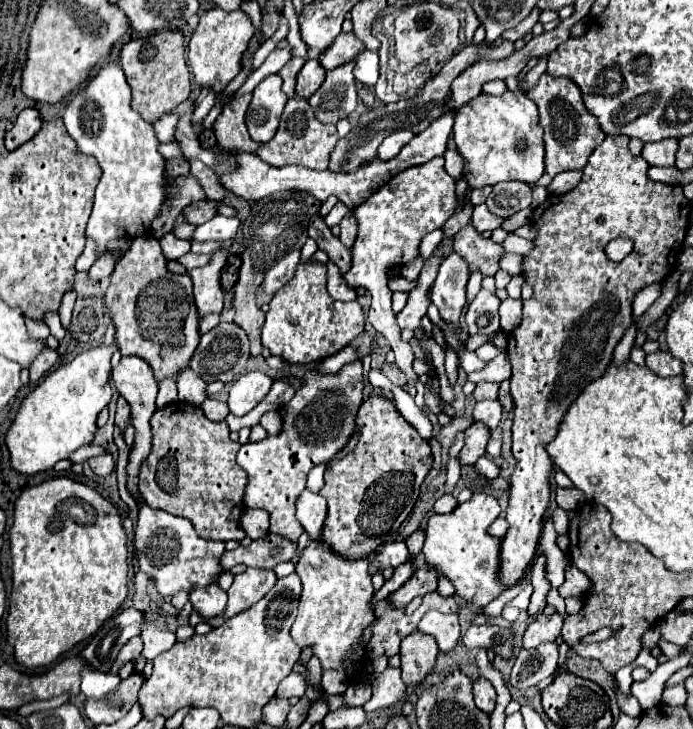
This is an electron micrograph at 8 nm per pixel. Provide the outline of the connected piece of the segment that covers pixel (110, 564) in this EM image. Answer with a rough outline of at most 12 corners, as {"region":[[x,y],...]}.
{"region":[[54,477],[14,503],[6,641],[28,669],[128,597],[120,513]]}

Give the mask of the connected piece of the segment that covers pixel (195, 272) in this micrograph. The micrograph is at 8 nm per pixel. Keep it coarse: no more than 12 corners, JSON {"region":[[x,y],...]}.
{"region":[[218,249],[206,267],[190,271],[198,317],[222,311],[220,269],[228,257]]}

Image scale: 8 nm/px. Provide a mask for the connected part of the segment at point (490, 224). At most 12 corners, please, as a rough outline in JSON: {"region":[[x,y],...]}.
{"region":[[484,203],[474,207],[472,223],[480,233],[498,229],[504,219]]}

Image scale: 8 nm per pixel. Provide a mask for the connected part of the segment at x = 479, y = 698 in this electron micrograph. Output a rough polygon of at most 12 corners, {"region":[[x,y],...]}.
{"region":[[488,679],[474,681],[474,701],[484,713],[496,707],[496,691]]}

